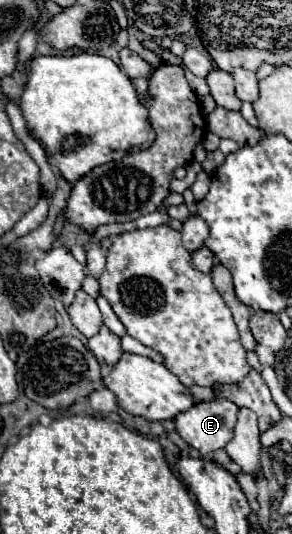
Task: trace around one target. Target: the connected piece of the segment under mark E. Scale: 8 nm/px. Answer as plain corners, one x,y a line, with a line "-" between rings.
218,398
208,404
194,404
190,410
180,412
174,418
174,426
186,444
206,456
230,442
236,416
238,406
226,398

